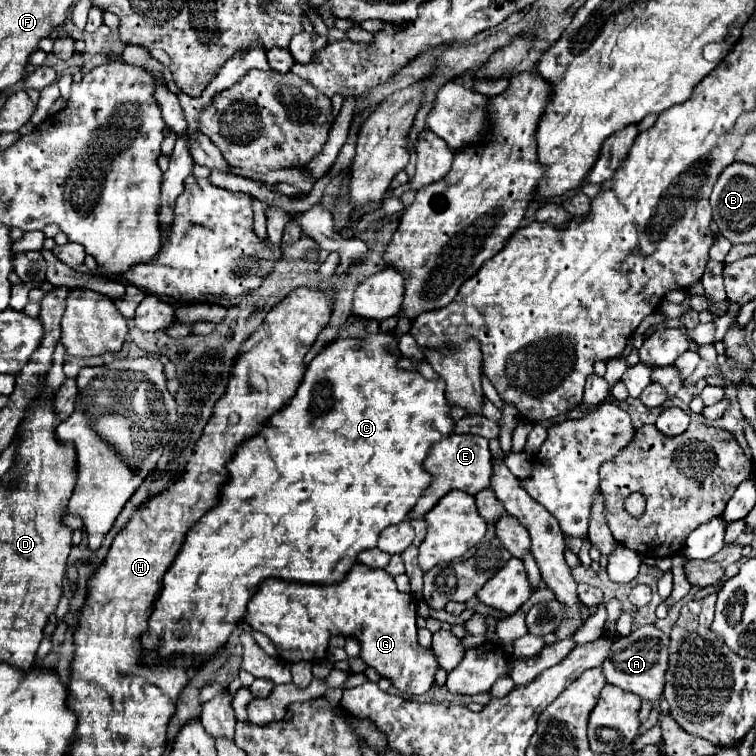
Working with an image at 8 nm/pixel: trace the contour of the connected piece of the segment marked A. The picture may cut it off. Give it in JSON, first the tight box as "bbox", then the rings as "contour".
{"bbox":[602,624,670,704],"contour":[[[654,624],[636,628],[632,634],[618,638],[616,644],[612,646],[610,656],[602,664],[606,680],[610,684],[620,686],[622,690],[634,692],[636,696],[640,696],[642,700],[648,700],[650,704],[656,704],[662,698],[662,692],[666,686],[668,646],[670,646],[670,638]]]}

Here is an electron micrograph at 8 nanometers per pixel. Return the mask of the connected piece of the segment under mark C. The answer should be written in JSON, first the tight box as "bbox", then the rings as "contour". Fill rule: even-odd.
{"bbox":[144,332,454,662],"contour":[[[378,332],[368,334],[366,338],[336,338],[330,342],[306,368],[304,380],[300,382],[294,398],[290,404],[286,404],[278,414],[270,418],[266,424],[266,430],[258,432],[254,438],[246,440],[234,454],[234,458],[228,462],[230,466],[230,482],[226,484],[226,490],[222,490],[222,502],[206,514],[206,518],[198,520],[198,526],[190,530],[186,536],[186,542],[182,550],[178,552],[178,558],[174,560],[174,566],[164,576],[164,586],[158,602],[154,604],[154,612],[150,616],[150,630],[144,634],[144,646],[146,650],[156,650],[160,656],[172,656],[172,654],[190,654],[196,656],[196,660],[204,662],[210,656],[214,656],[230,638],[236,624],[242,620],[246,612],[246,604],[250,596],[256,592],[256,584],[260,584],[264,578],[286,578],[288,582],[304,582],[304,584],[334,584],[340,582],[346,572],[356,562],[356,556],[362,550],[374,548],[380,532],[390,526],[406,520],[422,492],[430,486],[432,476],[424,468],[424,460],[428,456],[428,450],[434,442],[444,440],[454,430],[454,420],[450,416],[450,402],[444,394],[444,380],[434,378],[426,380],[416,370],[402,370],[396,366],[396,362],[402,358],[396,338],[392,332]]]}

